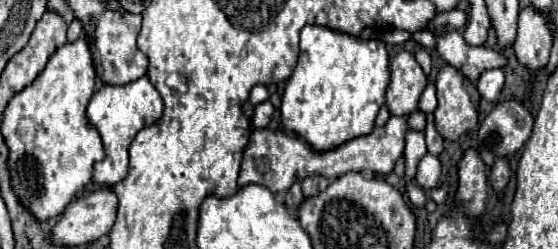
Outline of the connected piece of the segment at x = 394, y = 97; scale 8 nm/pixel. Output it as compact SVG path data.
M400 51L390 63L390 85L386 89L386 107L390 115L406 115L418 109L418 99L426 87L426 75L414 55Z

